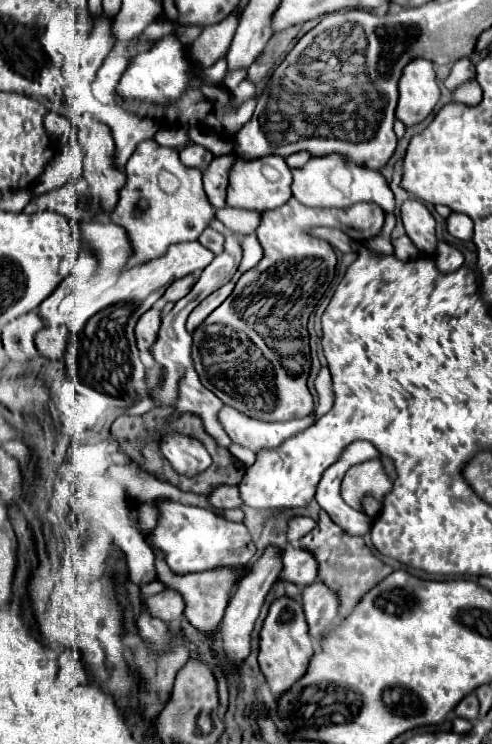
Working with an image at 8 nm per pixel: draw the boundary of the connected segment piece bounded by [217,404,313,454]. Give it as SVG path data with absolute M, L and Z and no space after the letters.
M225 404L219 410L217 418L221 420L221 426L227 432L227 436L231 438L231 442L241 444L241 446L253 450L255 454L257 454L257 450L269 450L269 448L279 446L281 442L285 442L285 438L291 438L297 432L301 432L313 424L313 414L305 416L305 418L289 420L289 422L265 424L265 422L249 418Z

